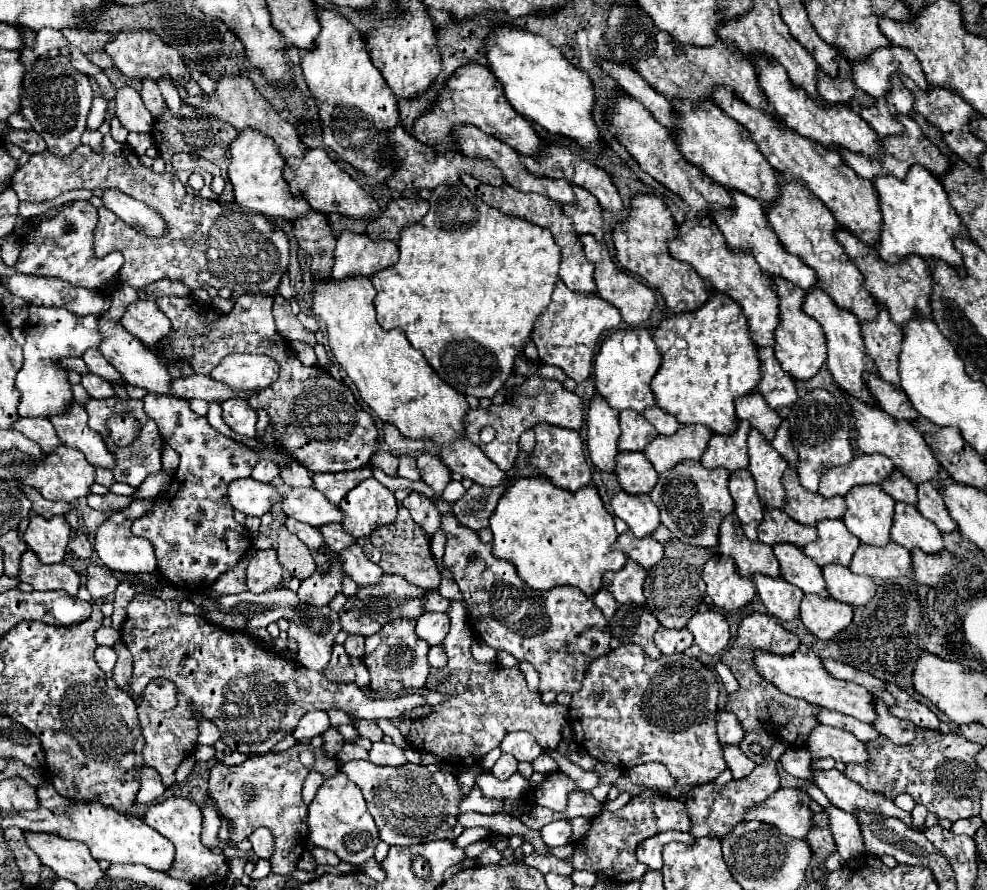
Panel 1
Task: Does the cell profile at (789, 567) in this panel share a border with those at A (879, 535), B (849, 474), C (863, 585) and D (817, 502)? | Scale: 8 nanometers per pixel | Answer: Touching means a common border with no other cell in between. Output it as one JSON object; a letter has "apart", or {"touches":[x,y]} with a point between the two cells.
{"A":"apart","B":"apart","C":{"touches":[824,581]},"D":"apart"}

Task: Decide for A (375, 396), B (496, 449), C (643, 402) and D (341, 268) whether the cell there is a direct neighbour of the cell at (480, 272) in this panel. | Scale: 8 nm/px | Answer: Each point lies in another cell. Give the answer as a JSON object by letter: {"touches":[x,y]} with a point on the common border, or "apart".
{"A":{"touches":[409,343]},"B":{"touches":[515,362]},"C":"apart","D":{"touches":[389,266]}}

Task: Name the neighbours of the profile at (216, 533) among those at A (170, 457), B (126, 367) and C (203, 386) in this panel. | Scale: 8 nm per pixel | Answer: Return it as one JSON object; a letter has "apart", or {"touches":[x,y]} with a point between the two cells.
{"A":{"touches":[177,454]},"B":{"touches":[159,393]},"C":{"touches":[177,396]}}

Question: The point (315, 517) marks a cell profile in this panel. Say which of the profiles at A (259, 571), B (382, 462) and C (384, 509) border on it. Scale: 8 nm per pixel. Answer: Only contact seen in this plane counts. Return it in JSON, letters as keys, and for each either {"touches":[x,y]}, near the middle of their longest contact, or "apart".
{"A":"apart","B":"apart","C":{"touches":[343,513]}}

